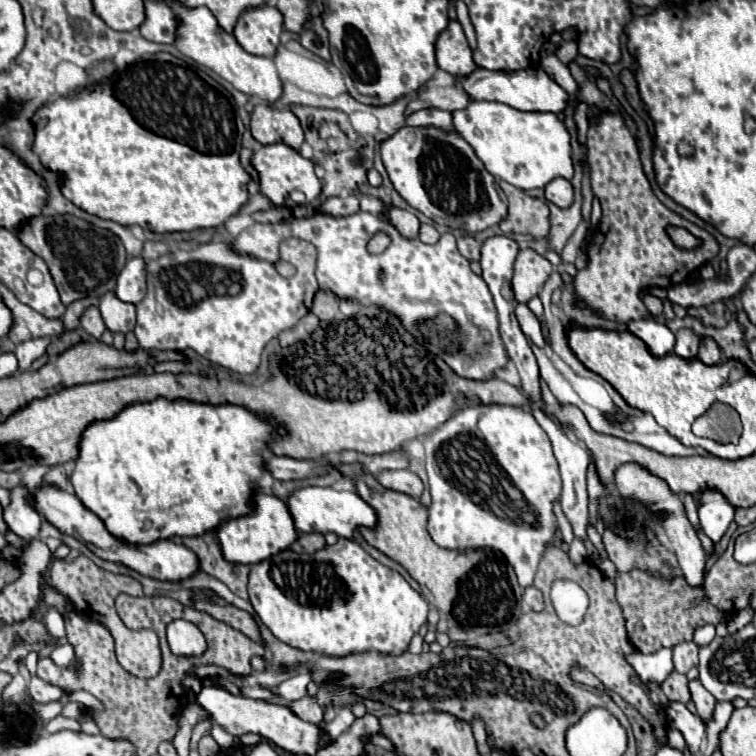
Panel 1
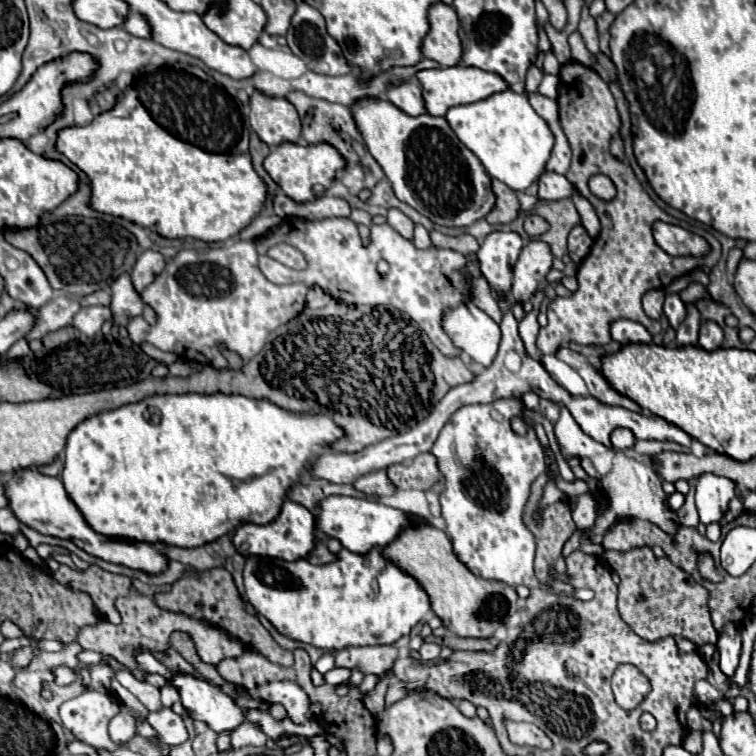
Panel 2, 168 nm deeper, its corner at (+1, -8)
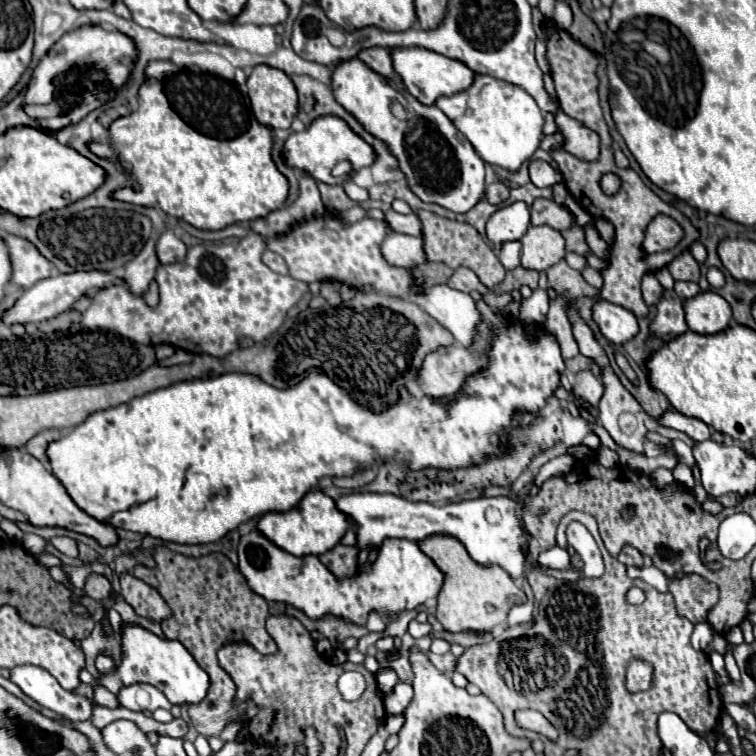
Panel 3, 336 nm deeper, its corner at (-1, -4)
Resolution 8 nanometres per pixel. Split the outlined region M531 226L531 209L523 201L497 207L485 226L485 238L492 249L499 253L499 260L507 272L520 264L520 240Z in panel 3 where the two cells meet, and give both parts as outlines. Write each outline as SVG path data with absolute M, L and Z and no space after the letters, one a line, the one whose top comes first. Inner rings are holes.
M523 201L497 207L485 226L485 238L499 253L507 242L520 241L531 226L531 209Z
M520 241L507 242L499 251L499 260L507 272L512 272L520 264L521 243Z

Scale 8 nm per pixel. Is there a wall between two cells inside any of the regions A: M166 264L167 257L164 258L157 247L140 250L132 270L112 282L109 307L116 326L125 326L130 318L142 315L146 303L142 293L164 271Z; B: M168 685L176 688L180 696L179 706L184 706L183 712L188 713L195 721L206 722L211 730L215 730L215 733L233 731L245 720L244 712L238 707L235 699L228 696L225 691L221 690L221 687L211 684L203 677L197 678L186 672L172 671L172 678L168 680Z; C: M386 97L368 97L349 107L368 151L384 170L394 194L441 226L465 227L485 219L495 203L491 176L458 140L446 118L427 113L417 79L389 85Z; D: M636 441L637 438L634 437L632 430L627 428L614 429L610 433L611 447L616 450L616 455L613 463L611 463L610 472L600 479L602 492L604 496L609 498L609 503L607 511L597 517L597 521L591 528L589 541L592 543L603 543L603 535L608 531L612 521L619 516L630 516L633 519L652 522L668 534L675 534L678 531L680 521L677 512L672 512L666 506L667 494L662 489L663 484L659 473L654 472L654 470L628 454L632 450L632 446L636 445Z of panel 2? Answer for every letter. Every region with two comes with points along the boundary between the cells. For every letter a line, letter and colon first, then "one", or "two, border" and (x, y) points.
A: two, border (131, 271), (130, 276), (133, 286), (141, 294)
B: one
C: two, border (386, 99), (389, 99), (398, 108), (411, 116), (426, 113)
D: one

